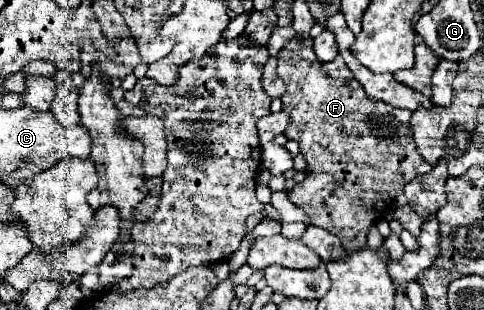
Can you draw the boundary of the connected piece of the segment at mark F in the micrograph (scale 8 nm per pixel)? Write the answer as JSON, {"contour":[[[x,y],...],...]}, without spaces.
{"contour":[[[294,37],[290,39],[284,49],[276,55],[278,67],[276,73],[286,83],[286,91],[281,97],[282,109],[290,113],[290,129],[286,135],[300,143],[300,151],[306,155],[308,161],[308,179],[298,183],[290,193],[288,199],[300,207],[312,225],[324,227],[326,231],[334,233],[346,253],[354,249],[362,249],[366,245],[366,233],[370,225],[382,219],[388,209],[392,207],[394,199],[402,193],[404,185],[412,181],[414,175],[426,173],[432,167],[420,157],[418,147],[410,133],[410,111],[402,111],[390,107],[386,103],[374,103],[366,97],[362,85],[354,79],[346,63],[336,57],[330,63],[322,63],[314,57],[312,39],[308,37]]]}

